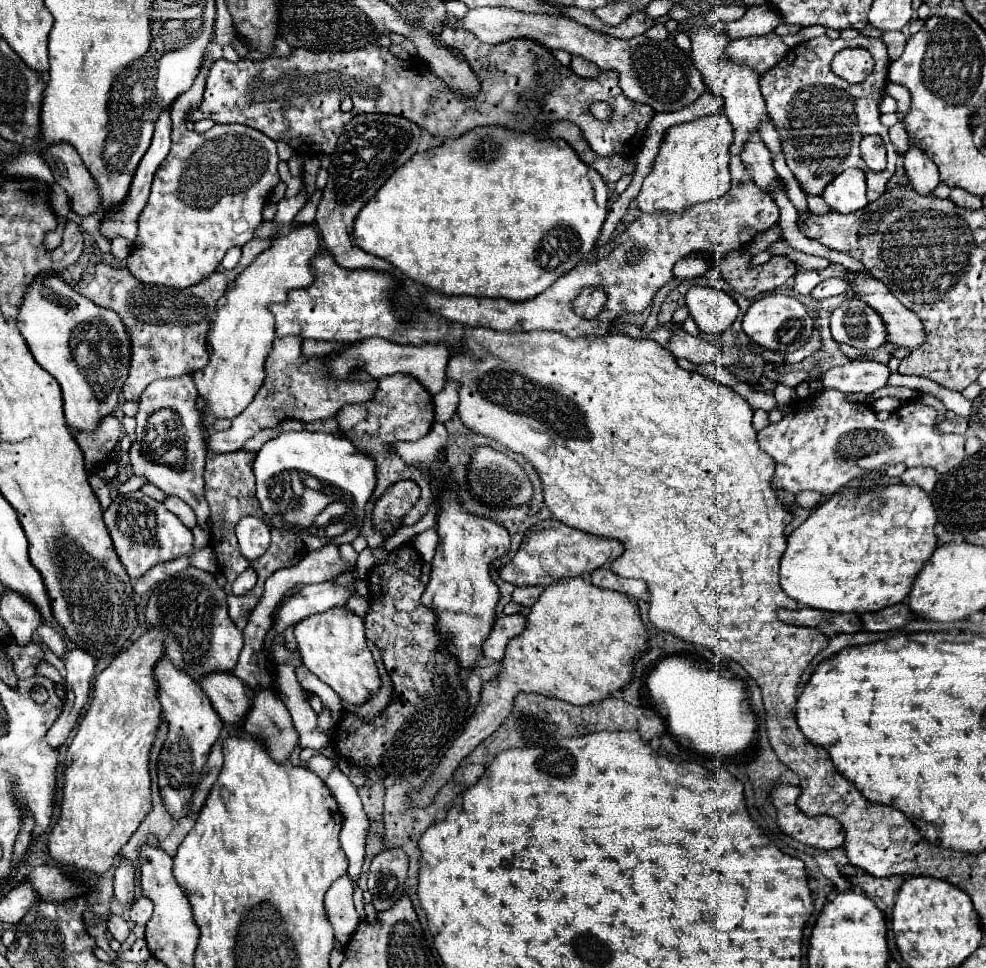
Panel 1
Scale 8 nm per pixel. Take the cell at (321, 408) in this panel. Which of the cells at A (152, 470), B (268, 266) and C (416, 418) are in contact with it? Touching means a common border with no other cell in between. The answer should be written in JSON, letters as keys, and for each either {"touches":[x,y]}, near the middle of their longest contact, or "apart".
{"A":{"touches":[206,440]},"B":{"touches":[263,379]},"C":{"touches":[358,402]}}

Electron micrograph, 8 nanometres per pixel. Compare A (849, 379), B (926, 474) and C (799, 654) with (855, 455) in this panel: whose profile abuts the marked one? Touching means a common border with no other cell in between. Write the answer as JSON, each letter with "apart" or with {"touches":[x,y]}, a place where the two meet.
{"A":{"touches":[835,389]},"B":{"touches":[924,466]},"C":{"touches":[771,458]}}

